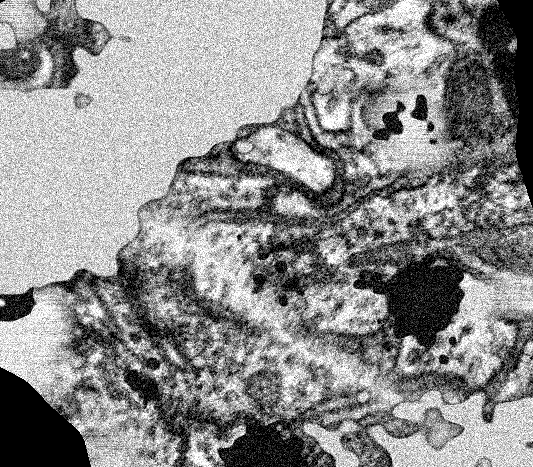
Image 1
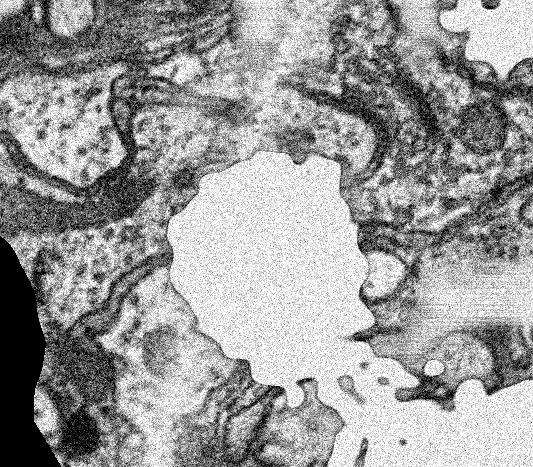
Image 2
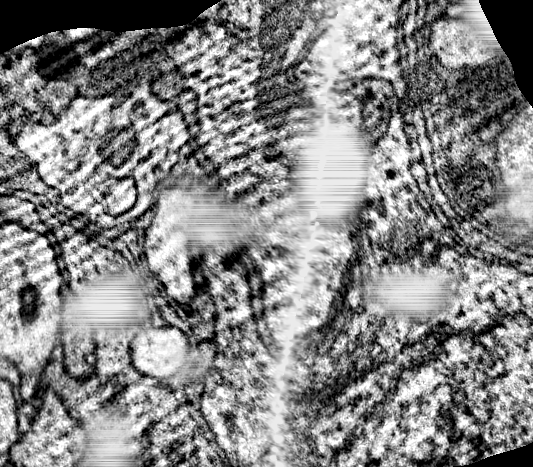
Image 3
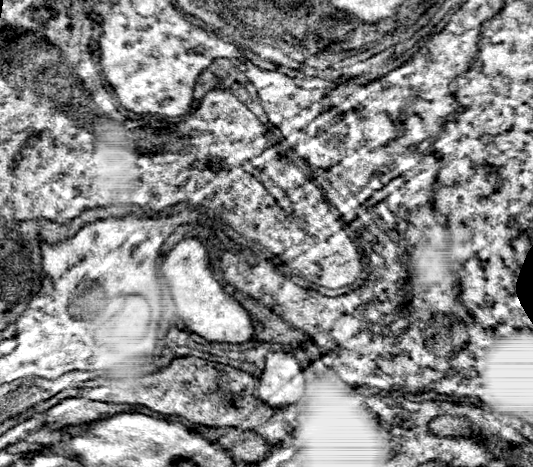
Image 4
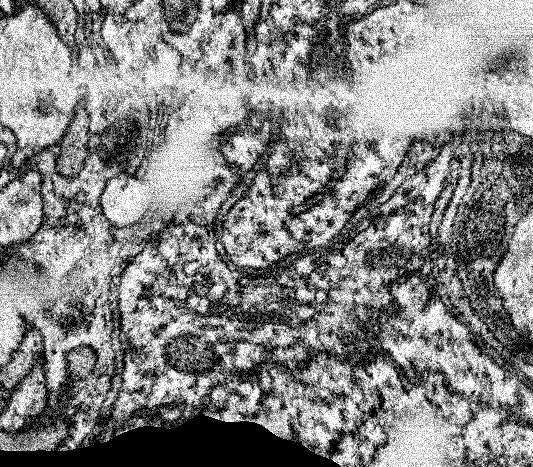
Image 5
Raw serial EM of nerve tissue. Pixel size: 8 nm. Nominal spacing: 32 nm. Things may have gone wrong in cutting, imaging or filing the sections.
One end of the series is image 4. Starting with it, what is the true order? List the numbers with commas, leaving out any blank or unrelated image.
4, 2, 3, 5, 1

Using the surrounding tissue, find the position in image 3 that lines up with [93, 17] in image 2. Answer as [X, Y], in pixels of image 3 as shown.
[450, 66]

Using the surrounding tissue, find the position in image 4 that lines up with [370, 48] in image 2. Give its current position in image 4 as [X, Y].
[395, 200]

